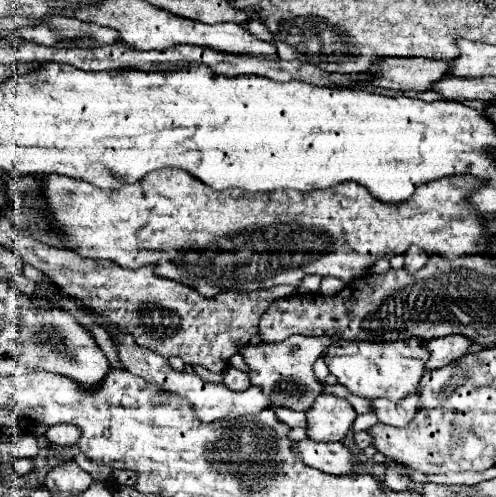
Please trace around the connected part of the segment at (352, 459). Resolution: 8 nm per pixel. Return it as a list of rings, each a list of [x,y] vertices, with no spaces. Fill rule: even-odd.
[[[304,438],[292,450],[300,454],[306,466],[328,474],[348,474],[356,464],[356,456],[342,442],[314,442]]]

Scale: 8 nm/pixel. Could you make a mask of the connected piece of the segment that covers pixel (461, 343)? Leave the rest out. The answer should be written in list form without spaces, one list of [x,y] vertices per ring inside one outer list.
[[[444,336],[444,338],[434,338],[434,340],[428,340],[424,342],[422,346],[428,350],[430,358],[428,362],[424,364],[426,370],[438,370],[438,368],[444,368],[448,366],[450,362],[462,358],[464,354],[468,354],[468,348],[470,348],[470,340],[464,338],[464,336]]]

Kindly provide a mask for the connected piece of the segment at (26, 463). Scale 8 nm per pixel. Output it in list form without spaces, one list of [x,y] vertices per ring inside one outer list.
[[[20,458],[20,460],[14,462],[14,472],[16,472],[18,476],[26,476],[26,474],[30,474],[30,472],[34,472],[34,470],[36,470],[36,466],[34,466],[34,462],[28,460],[28,458]]]

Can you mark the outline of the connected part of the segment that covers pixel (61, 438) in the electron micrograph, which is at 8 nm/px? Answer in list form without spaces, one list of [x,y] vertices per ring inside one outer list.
[[[56,424],[56,426],[50,426],[46,432],[46,438],[58,446],[72,446],[80,440],[80,436],[82,432],[72,424]]]

